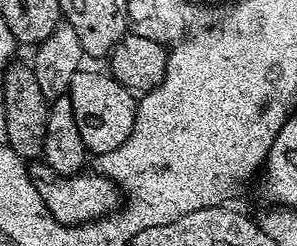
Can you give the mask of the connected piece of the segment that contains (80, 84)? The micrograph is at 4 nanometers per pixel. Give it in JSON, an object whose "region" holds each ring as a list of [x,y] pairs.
{"region":[[[81,70],[77,72],[74,81],[78,131],[82,133],[82,142],[92,154],[118,150],[118,146],[122,146],[122,142],[126,142],[126,138],[130,138],[136,117],[138,100],[132,89],[126,87],[122,82],[118,82],[116,77],[107,71],[104,72]]]}

